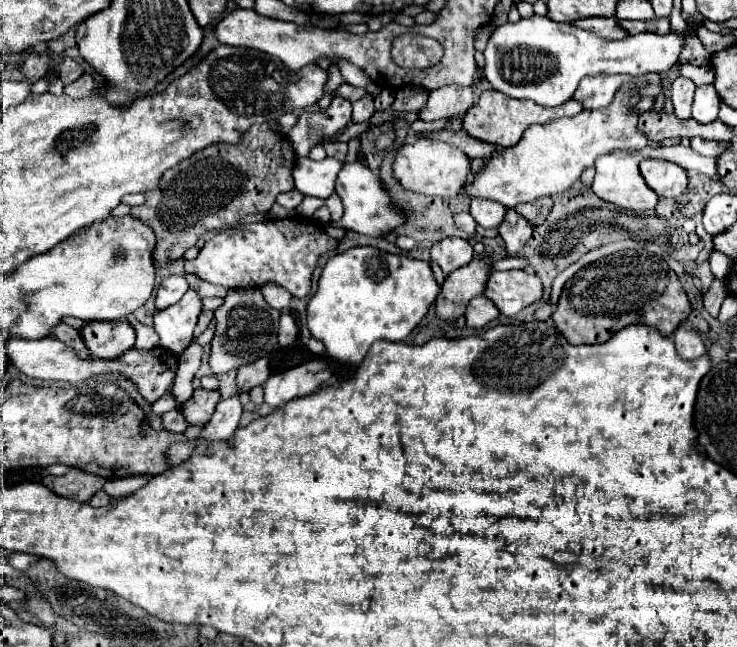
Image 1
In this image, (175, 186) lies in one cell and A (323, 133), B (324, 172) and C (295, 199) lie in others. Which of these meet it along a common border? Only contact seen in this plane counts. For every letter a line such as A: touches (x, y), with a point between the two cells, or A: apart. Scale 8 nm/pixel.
A: touches (291, 146)
B: touches (292, 173)
C: touches (283, 192)

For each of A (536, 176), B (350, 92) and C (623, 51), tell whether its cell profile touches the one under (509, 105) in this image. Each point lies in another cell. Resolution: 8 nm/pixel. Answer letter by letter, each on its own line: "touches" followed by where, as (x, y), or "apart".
A: touches (539, 124)
B: apart
C: touches (528, 99)

